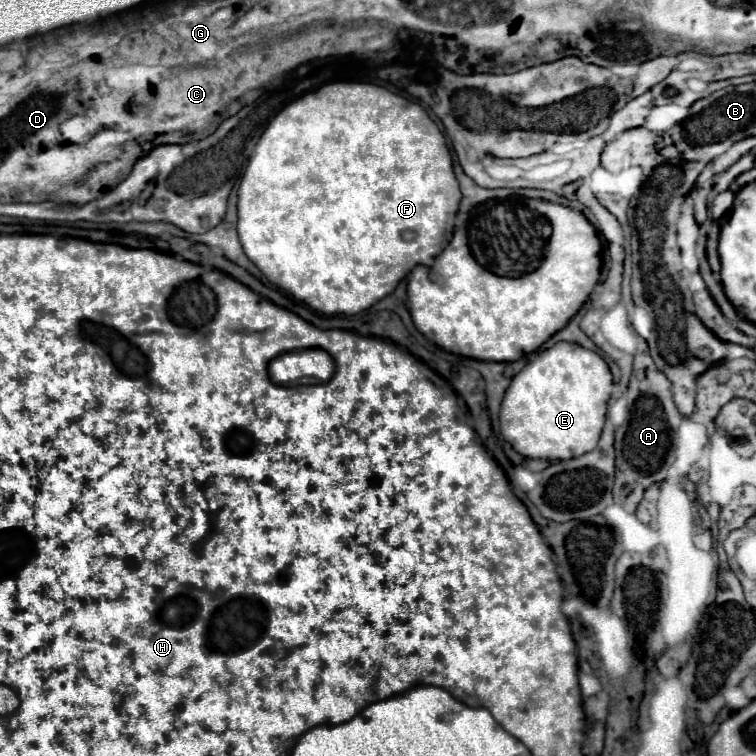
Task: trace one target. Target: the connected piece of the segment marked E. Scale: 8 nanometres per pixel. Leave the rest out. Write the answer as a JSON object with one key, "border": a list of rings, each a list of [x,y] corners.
{"border":[[[560,341],[550,349],[532,354],[526,367],[512,379],[500,409],[502,437],[514,447],[514,451],[518,451],[524,457],[548,459],[548,461],[580,457],[598,445],[604,427],[606,403],[610,395],[612,395],[612,373],[606,361],[598,353],[588,351],[578,343]]]}

